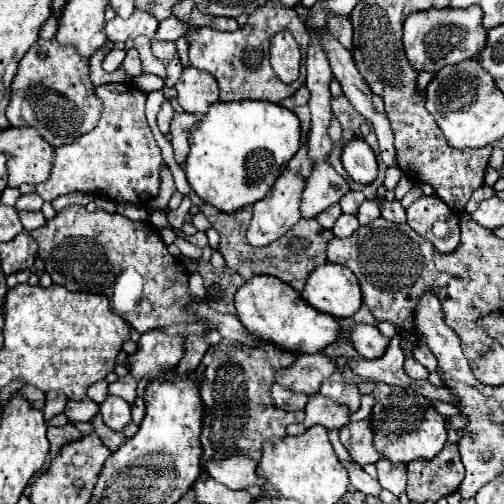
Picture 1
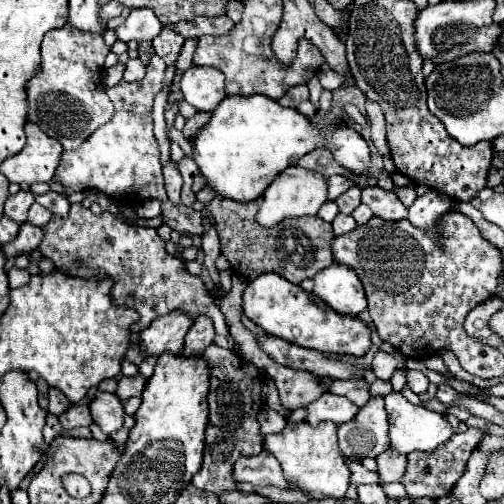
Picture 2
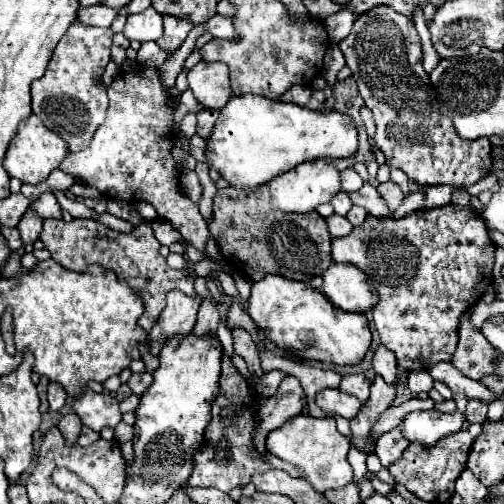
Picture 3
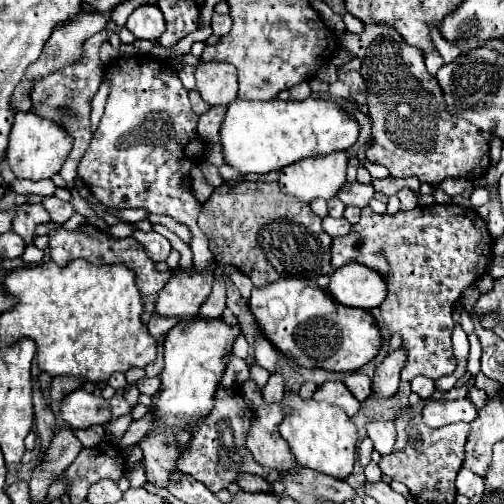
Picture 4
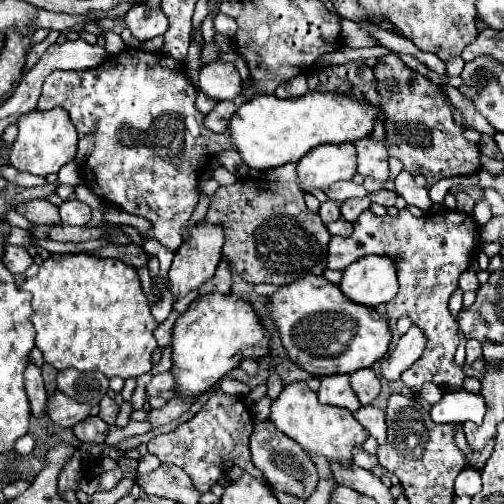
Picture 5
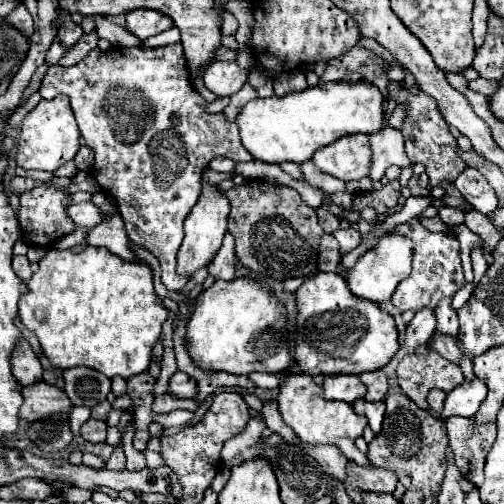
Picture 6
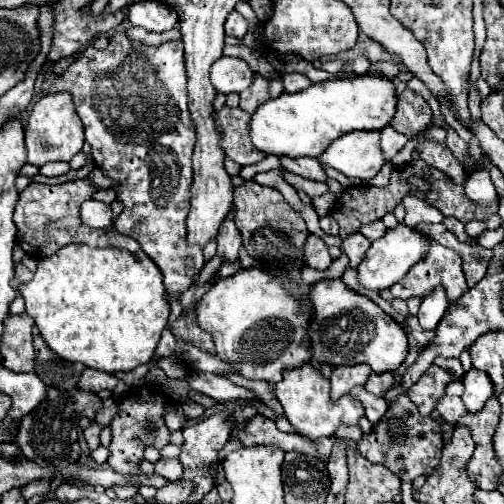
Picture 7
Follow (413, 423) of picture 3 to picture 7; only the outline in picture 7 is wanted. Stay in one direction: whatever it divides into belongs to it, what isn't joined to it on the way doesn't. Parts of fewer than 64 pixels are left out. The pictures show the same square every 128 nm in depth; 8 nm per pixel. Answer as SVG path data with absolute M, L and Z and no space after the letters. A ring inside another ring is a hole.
M472 368L470 372L466 372L462 376L462 384L464 384L464 394L462 394L462 402L466 406L466 410L470 414L480 412L486 404L486 400L492 396L490 388L492 382L488 380L488 376L476 368Z

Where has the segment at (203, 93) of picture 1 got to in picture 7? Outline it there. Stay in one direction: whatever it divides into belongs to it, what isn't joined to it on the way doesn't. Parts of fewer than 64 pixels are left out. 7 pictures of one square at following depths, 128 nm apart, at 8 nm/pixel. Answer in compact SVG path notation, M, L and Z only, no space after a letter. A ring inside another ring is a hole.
M222 56L216 60L210 68L210 80L216 92L230 94L230 92L242 92L250 86L254 74L248 68L248 64L240 58L226 58Z

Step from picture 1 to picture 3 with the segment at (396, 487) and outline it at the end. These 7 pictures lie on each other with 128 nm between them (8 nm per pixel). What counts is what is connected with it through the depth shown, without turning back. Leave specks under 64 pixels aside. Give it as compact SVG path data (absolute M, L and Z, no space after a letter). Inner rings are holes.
M400 426L382 434L376 442L376 456L380 458L382 466L388 468L392 466L396 460L402 458L402 452L408 448L408 442L404 440L404 436L400 436Z

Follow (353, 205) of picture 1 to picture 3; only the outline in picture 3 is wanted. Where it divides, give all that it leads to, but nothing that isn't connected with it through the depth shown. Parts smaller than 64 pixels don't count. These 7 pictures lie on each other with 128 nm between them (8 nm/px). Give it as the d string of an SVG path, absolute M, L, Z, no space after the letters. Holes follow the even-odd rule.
M338 192L338 194L330 200L330 204L334 206L334 212L340 214L340 216L346 216L348 210L352 208L352 200L350 200L350 194L348 194L348 192Z

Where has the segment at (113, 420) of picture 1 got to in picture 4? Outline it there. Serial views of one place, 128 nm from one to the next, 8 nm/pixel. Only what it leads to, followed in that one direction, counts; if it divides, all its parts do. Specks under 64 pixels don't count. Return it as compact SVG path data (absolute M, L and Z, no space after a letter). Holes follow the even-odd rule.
M78 388L60 402L60 416L70 428L90 428L106 424L110 416L108 400Z

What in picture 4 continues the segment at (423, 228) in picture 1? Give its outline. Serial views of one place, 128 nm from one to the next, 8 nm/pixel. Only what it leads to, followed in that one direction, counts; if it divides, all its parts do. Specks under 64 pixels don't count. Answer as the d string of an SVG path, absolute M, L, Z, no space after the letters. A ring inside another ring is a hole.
M452 178L452 180L444 180L444 182L440 182L440 184L436 186L436 190L446 192L448 196L458 196L458 194L462 194L468 186L472 186L470 180L456 180L456 178Z

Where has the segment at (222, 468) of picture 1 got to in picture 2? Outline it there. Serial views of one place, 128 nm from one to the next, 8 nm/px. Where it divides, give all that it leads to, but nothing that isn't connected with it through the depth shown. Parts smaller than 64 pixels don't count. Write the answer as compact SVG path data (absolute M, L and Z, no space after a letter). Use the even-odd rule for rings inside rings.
M260 452L258 456L242 456L236 460L234 482L250 482L254 486L280 486L288 488L288 482L282 476L282 468L276 458L268 452Z

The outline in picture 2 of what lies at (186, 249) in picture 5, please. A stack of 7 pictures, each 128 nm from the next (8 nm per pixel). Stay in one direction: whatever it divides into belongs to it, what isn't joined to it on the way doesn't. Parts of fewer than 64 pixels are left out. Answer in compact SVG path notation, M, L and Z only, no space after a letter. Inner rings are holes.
M182 312L160 316L160 320L140 332L140 352L148 356L162 356L164 352L180 354L190 324L192 320L188 320Z

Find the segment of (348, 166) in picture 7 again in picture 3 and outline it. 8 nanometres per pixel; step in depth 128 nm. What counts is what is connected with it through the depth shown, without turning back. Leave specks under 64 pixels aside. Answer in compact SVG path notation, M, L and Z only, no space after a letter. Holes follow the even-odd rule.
M312 160L312 162L302 162L300 166L292 168L286 174L276 176L274 180L268 182L268 186L272 194L272 200L270 200L272 208L284 210L284 212L306 214L306 212L316 210L318 204L330 202L330 198L340 192L340 176L328 160Z

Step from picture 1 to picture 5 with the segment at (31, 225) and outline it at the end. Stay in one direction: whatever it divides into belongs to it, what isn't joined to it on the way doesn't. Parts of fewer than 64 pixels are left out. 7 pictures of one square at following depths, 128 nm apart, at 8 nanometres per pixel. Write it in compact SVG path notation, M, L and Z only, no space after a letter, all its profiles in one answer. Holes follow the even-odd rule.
M66 200L64 204L58 206L58 210L60 210L62 224L84 226L90 222L90 208L78 200Z

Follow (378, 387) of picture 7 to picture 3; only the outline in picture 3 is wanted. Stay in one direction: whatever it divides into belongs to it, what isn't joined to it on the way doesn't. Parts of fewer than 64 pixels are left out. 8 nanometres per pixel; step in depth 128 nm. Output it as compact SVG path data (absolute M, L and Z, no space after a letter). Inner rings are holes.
M350 374L350 376L344 376L340 382L340 390L356 396L360 402L368 400L368 388L370 388L370 382L366 380L364 374Z

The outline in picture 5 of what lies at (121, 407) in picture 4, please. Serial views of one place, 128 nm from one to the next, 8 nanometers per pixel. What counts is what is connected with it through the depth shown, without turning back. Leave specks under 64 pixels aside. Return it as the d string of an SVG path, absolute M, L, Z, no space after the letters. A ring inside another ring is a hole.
M104 396L104 400L100 400L100 418L108 424L114 424L116 422L116 416L120 412L120 406L110 398L110 396Z

